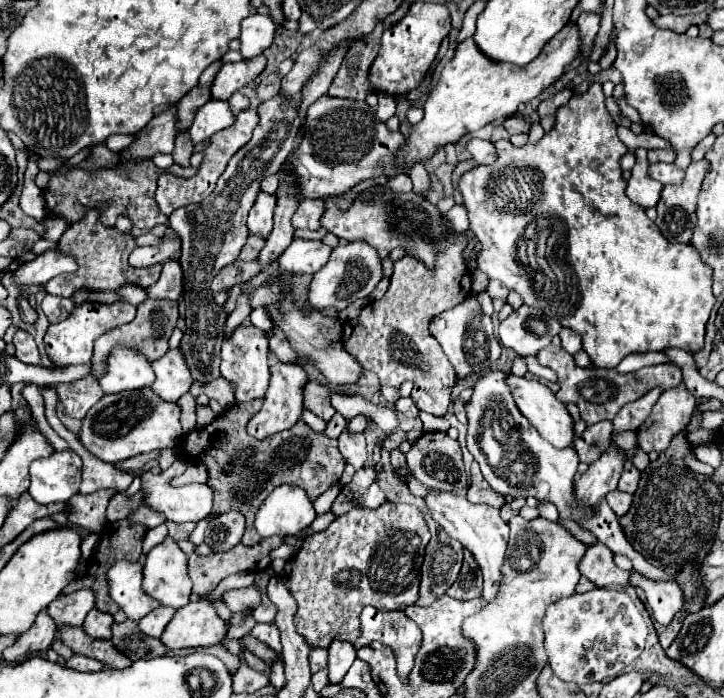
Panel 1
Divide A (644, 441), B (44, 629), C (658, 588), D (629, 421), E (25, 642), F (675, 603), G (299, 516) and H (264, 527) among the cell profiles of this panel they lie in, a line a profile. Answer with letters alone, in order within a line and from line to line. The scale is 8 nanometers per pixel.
A
B E
C F
D
G H

